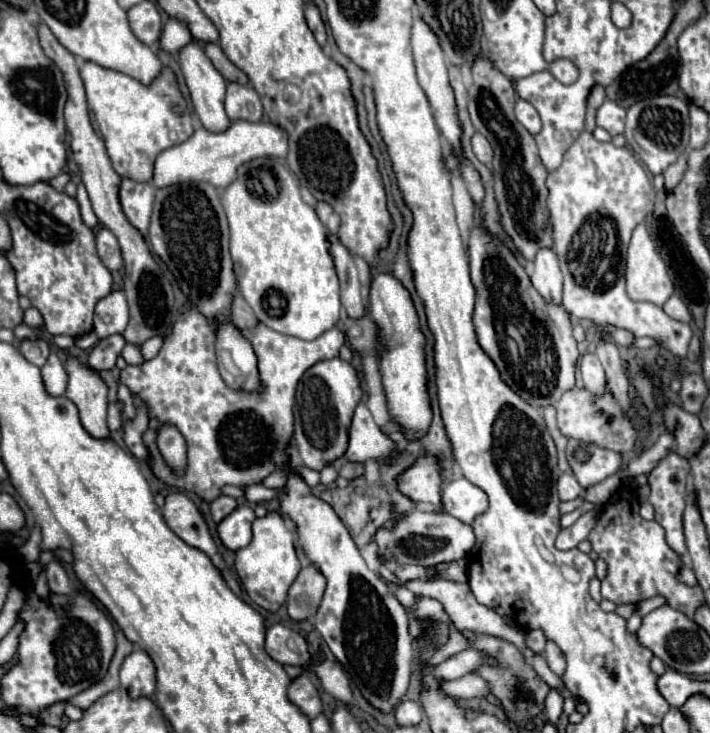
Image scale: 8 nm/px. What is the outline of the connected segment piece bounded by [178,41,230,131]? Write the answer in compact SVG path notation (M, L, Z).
M190 41L188 45L184 45L180 51L178 51L178 65L184 73L184 79L186 79L186 85L188 85L188 91L190 91L190 99L192 99L192 105L196 109L196 115L200 117L200 123L210 129L210 131L222 131L230 125L230 119L226 117L226 111L224 111L224 95L226 95L226 79L214 69L212 61L206 57L202 45L198 41Z

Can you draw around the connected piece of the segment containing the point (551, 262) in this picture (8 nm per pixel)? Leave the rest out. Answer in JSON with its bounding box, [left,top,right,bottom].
[527,249,562,303]

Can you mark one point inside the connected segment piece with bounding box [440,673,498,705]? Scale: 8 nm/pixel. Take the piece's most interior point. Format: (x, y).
(471, 685)

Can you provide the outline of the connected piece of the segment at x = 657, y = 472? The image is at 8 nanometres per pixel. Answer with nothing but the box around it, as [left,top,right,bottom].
[648,449,690,555]

